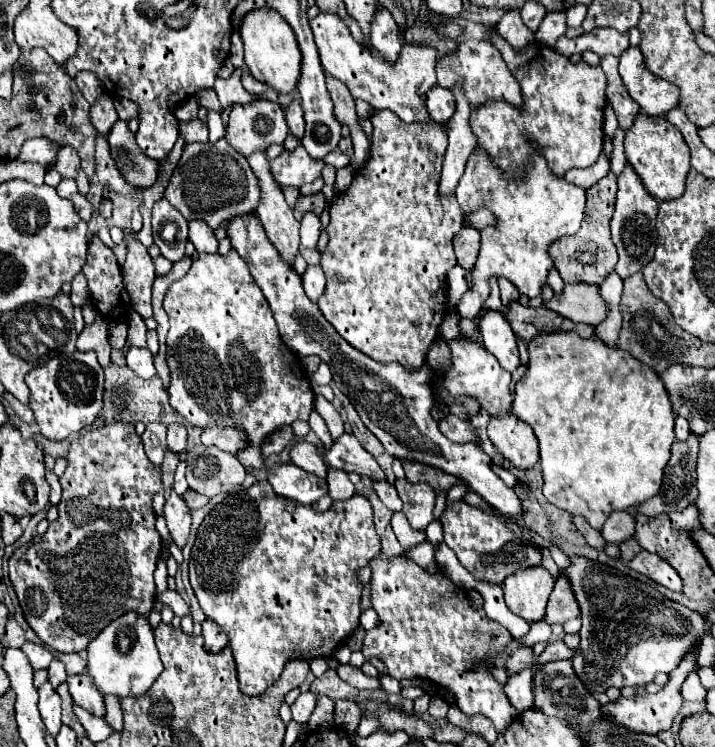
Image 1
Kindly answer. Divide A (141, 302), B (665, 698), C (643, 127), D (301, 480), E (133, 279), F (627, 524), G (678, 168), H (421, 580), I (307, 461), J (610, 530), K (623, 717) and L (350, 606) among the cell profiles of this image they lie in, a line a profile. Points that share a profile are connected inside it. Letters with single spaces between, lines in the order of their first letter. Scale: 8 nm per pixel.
A E
B K
C G
D
F J
H
I
L

